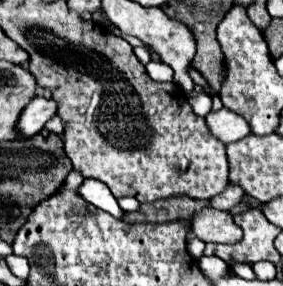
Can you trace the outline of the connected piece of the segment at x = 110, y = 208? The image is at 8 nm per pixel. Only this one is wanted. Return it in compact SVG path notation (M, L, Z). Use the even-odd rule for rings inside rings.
M84 180L84 186L80 186L80 192L82 192L82 198L86 198L86 202L92 202L96 204L98 208L106 210L108 214L116 216L116 218L124 218L124 210L120 208L118 200L110 194L110 190L100 182L100 180Z

